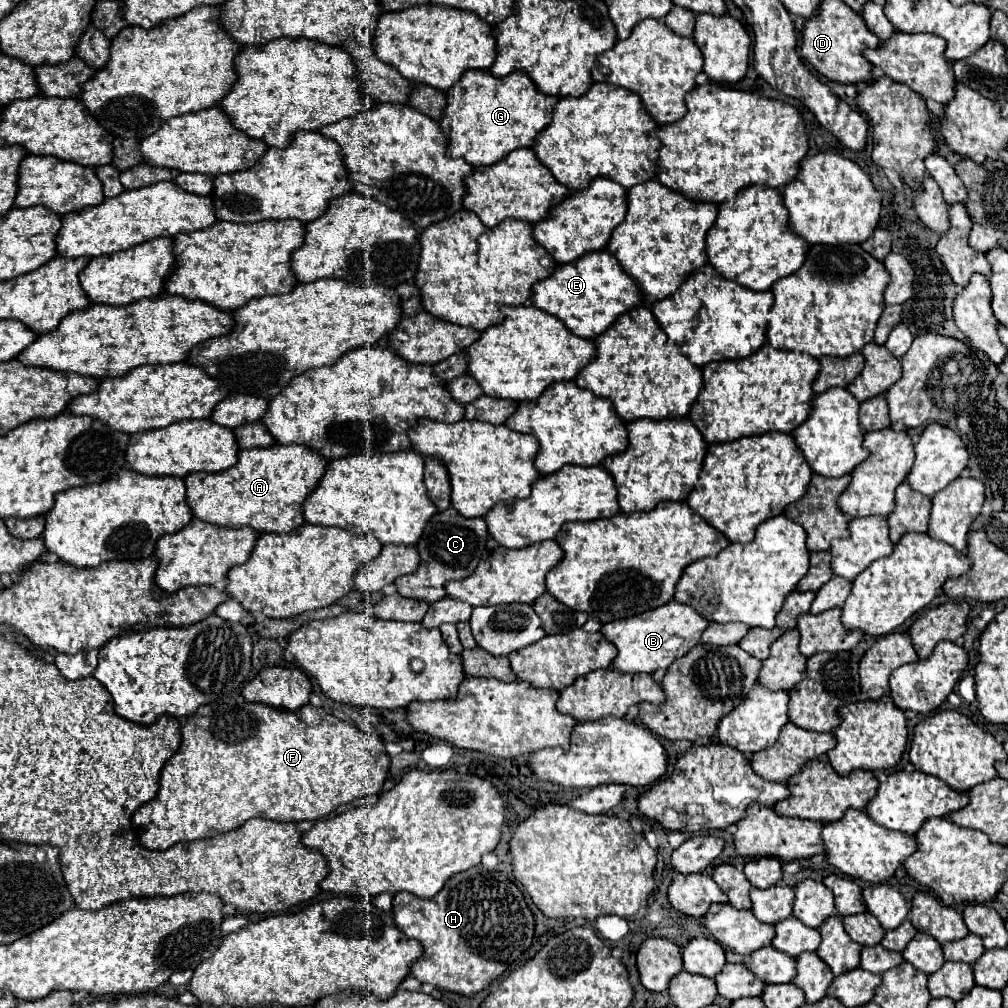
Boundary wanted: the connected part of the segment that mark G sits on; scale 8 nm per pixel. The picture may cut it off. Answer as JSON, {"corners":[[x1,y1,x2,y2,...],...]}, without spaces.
{"corners":[[468,70,460,82,446,92,448,106,440,120,440,128,448,136,448,154,464,158,472,166,488,166,506,158,512,150,532,146,540,130,552,120,556,96,546,96,536,90,532,78,524,72,512,72,496,78,492,72]]}

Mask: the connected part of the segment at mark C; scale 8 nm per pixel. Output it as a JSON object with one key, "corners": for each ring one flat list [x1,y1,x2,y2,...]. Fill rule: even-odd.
{"corners":[[452,506,444,512,438,512,428,522,420,542,416,544,422,558,420,568,414,574,400,576,394,582,398,588,398,594,402,594,404,598,424,600,428,604,438,602,440,598,446,596,446,590,444,590,446,582,468,578,476,570,486,550,486,540,488,540,488,528,482,518,464,518]]}

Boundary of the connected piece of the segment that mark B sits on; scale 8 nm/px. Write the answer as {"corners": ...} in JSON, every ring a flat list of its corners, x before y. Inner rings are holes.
{"corners":[[672,600,660,608,638,614,634,618,604,624,602,632,618,648,618,660,612,662,612,666,618,672,652,674,660,668,666,670,676,658,682,658,684,654,688,654,700,642,700,636,708,624,710,622,704,616,696,614,696,610,692,610,692,606]]}

